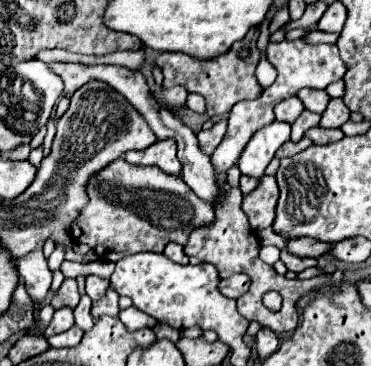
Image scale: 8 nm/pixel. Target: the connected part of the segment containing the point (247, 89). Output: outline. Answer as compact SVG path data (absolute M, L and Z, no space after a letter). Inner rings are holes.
M252 28L244 40L232 44L232 48L228 50L228 54L222 54L220 58L212 58L212 62L196 62L194 58L188 58L186 54L160 54L156 58L156 66L162 70L164 74L164 82L162 88L172 88L172 86L184 86L186 92L194 92L206 98L206 108L208 108L208 116L220 116L220 114L228 114L232 110L232 106L240 100L254 100L260 96L260 86L256 82L254 70L260 62L260 50L256 48L256 40L258 40L258 28ZM242 46L250 48L250 56L246 60L238 58L238 50Z

